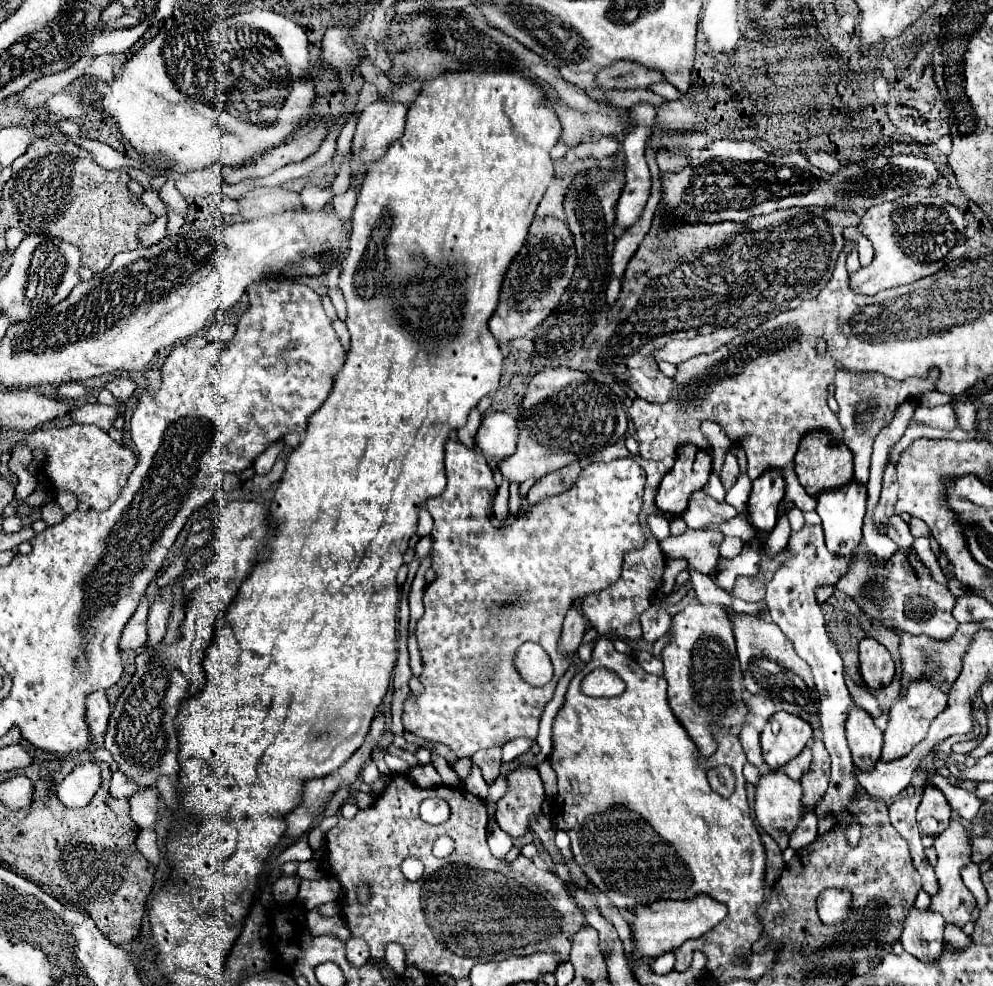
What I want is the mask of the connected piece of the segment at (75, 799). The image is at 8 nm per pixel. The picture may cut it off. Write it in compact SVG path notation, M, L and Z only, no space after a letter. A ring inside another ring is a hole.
M79 763L57 783L57 797L65 807L85 807L101 787L101 771L95 763Z

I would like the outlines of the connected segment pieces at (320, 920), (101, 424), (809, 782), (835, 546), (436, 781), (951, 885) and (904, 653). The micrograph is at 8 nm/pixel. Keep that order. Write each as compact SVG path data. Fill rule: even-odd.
M317 907L307 913L307 923L311 935L335 935L341 941L347 941L351 937L351 931L347 931L347 923L343 923L343 917L323 917Z
M119 401L116 407L107 405L83 405L77 413L71 413L73 423L79 425L97 425L103 431L109 431L113 427L113 421L117 419L117 412L124 412L126 403Z
M813 741L811 751L813 751L811 769L799 779L801 787L803 787L803 805L815 805L825 795L825 791L829 787L831 759L827 755L823 741Z
M851 481L843 485L841 489L831 489L825 493L819 493L819 505L817 513L823 521L823 531L825 531L825 543L827 549L835 555L851 555L859 543L861 543L861 527L863 527L863 517L867 509L867 487L859 487L859 483Z
M423 765L423 767L413 767L409 777L423 789L429 789L429 787L439 787L441 785L441 777L439 773L435 771L433 765Z
M953 813L951 817L951 825L935 837L935 849L937 849L937 855L939 855L939 861L935 865L935 877L939 881L939 891L937 895L931 897L931 905L929 905L929 911L939 911L943 917L945 917L945 923L947 925L957 925L957 927L963 927L969 917L971 917L971 911L975 909L975 897L971 895L971 891L963 885L961 881L961 875L959 875L959 869L967 863L971 863L971 839L967 837L965 833L965 827L961 825L961 819L957 813Z
M977 623L959 625L955 635L947 641L933 641L929 635L901 633L899 655L901 655L901 691L907 691L907 683L915 679L943 679L943 691L949 691L961 671L961 655L969 647L969 639L977 631Z

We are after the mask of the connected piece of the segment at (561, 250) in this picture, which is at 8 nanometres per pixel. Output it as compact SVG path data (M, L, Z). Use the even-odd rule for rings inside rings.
M555 217L535 219L529 227L527 241L521 253L513 259L501 289L501 299L495 315L489 319L489 329L497 341L525 337L539 325L559 303L575 271L575 243L567 225Z

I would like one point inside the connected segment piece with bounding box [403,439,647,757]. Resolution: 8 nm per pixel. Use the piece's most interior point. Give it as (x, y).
(496, 587)

